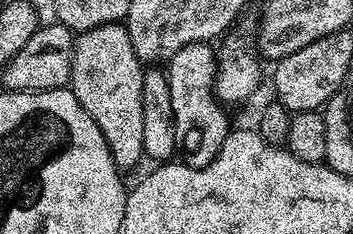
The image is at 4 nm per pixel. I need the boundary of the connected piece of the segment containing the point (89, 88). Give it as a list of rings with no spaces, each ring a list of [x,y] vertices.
[[[125,24],[101,25],[95,29],[79,32],[73,38],[73,48],[70,55],[70,79],[68,88],[76,95],[76,99],[92,115],[96,127],[104,135],[110,148],[110,154],[118,164],[119,170],[127,171],[138,160],[143,160],[142,144],[144,143],[144,114],[140,112],[140,91],[142,90],[143,62],[134,53],[132,39],[128,35]]]

